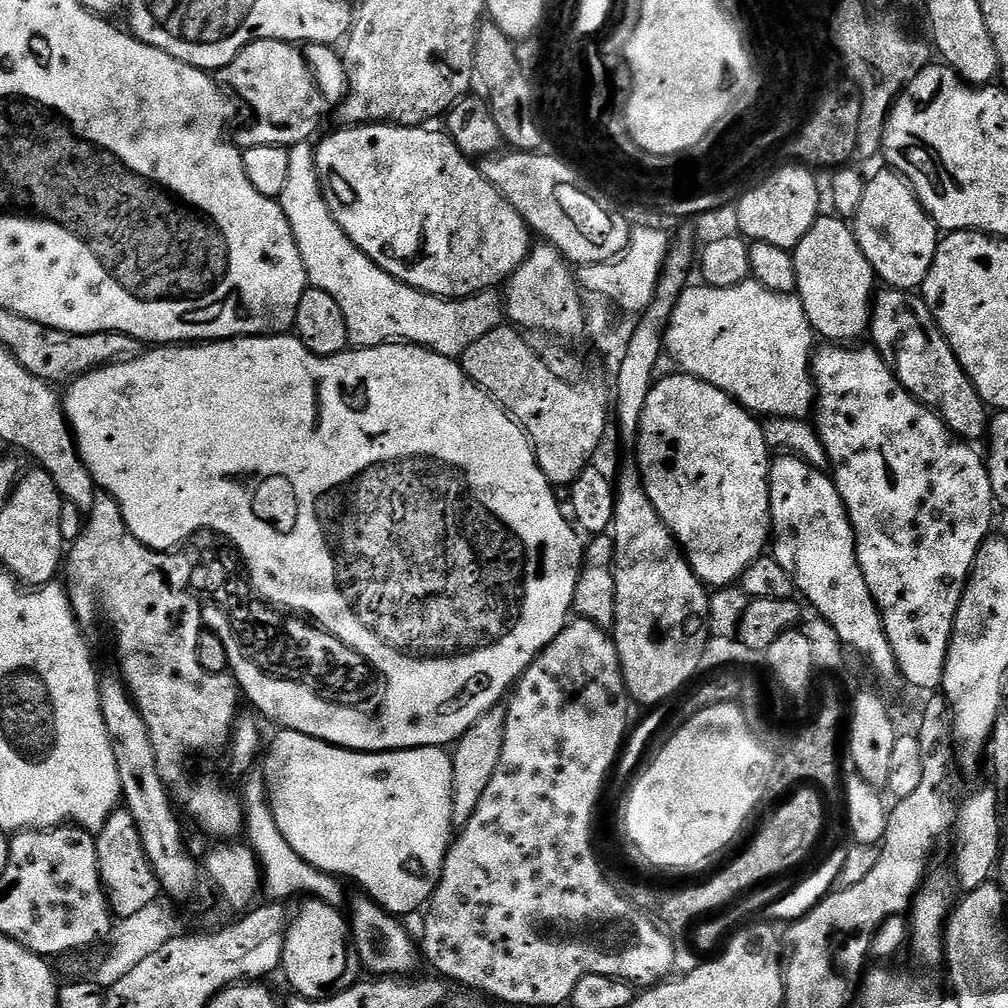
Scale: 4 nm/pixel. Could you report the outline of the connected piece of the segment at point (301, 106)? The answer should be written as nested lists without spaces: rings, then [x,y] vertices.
[[[253,40],[238,54],[238,58],[234,58],[234,62],[219,69],[218,76],[223,87],[229,93],[236,92],[237,98],[252,111],[244,116],[244,128],[230,132],[237,148],[291,146],[313,139],[311,136],[320,124],[326,101],[318,90],[303,51],[295,43]]]

